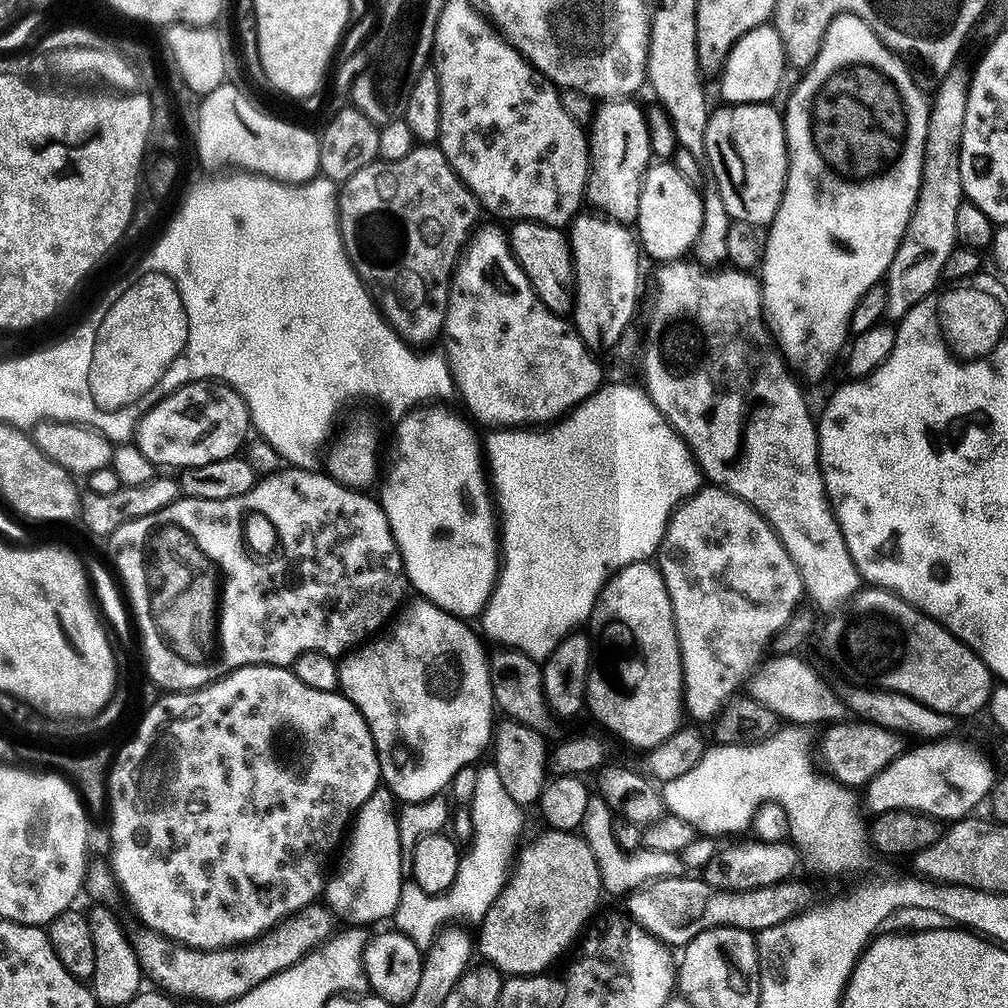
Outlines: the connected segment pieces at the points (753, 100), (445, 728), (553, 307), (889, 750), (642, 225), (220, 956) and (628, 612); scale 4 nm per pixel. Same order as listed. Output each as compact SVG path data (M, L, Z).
M774 26L750 30L732 47L732 53L724 64L720 80L720 96L725 105L772 104L784 84L784 75L790 72L788 55L780 32Z
M417 599L417 604L409 603L395 617L391 625L392 633L389 636L381 635L371 642L365 643L359 650L353 650L339 661L340 686L339 691L350 701L362 714L362 718L370 726L372 737L378 750L380 759L380 775L382 784L387 791L396 797L401 805L421 804L427 800L433 800L435 796L444 796L451 789L455 776L463 768L471 768L477 762L480 755L487 753L494 743L494 721L498 716L494 690L492 689L492 666L489 653L484 653L485 641L475 636L467 628L465 621L458 616L451 616L446 610L434 606L426 599Z
M529 220L517 223L513 228L516 229L510 232L512 250L538 298L555 316L571 317L576 307L576 259L572 256L571 239L559 228Z
M837 722L827 729L824 741L821 744L819 741L818 756L823 771L831 779L837 780L845 788L864 790L871 780L882 774L882 770L889 768L898 757L904 755L906 745L900 733L891 732L889 728L879 728L877 724L867 722L848 723Z
M653 163L642 186L642 206L634 228L645 257L659 262L683 260L695 249L702 234L704 201L701 189L695 188L676 168L675 163Z
M317 902L313 904L312 907L302 910L298 914L294 914L290 917L290 919L283 920L283 922L281 922L281 924L278 925L273 932L267 932L265 936L261 938L261 940L256 940L252 944L246 944L238 948L223 948L217 952L199 952L193 948L184 948L180 944L174 944L171 940L167 940L166 937L159 936L157 932L150 932L147 930L140 930L140 933L138 934L135 933L134 945L136 948L136 954L138 956L138 962L142 966L145 977L147 977L151 983L153 980L153 982L156 983L153 985L155 985L157 989L163 990L165 993L168 993L174 998L179 998L178 996L181 996L181 998L184 1000L201 1000L201 1002L204 1004L224 1004L224 1006L231 1006L236 1000L241 1000L243 996L250 994L250 990L254 990L258 986L262 986L262 982L270 982L270 978L274 978L278 974L282 974L286 970L290 970L298 962L302 962L307 956L309 956L309 954L316 951L316 949L324 947L329 940L337 935L338 929L336 929L336 927L338 927L336 917L328 911L327 907L325 907L323 903Z
M645 562L643 564L631 564L616 573L609 580L604 588L600 601L596 604L596 611L590 621L592 640L592 665L588 667L588 694L586 697L586 708L592 716L605 728L608 732L613 732L620 740L625 740L632 748L644 748L643 750L651 750L662 746L662 742L666 742L666 738L670 738L674 733L679 732L682 727L682 721L685 719L686 709L684 706L684 663L682 662L682 654L680 653L680 639L676 633L676 615L672 609L670 602L670 594L666 590L666 582L662 578L659 567L655 563Z

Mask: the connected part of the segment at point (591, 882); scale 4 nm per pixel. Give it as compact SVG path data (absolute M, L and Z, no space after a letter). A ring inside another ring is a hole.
M544 830L541 836L536 836L532 841L525 843L519 849L518 855L514 860L514 867L511 869L508 883L504 886L504 894L494 902L494 906L490 906L490 910L486 914L484 923L479 925L480 940L478 936L478 952L485 956L487 963L491 967L497 968L505 977L514 976L542 976L549 971L551 964L556 964L568 951L571 953L577 947L578 941L589 931L588 923L596 916L596 911L600 908L600 899L606 896L604 891L604 883L602 882L602 874L598 870L598 858L594 858L594 850L590 850L587 840L583 835L573 834L571 832L553 832Z

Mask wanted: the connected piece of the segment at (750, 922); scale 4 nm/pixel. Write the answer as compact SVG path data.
M681 876L678 879L660 880L644 889L633 892L627 899L631 921L644 931L651 933L657 940L663 941L668 947L682 950L688 946L699 934L706 933L710 929L737 928L753 934L759 934L766 930L774 930L774 926L782 926L790 922L796 916L813 907L816 892L808 884L796 884L797 882L785 882L775 884L772 888L755 888L749 892L724 892L720 888L712 887L702 878L687 878Z

